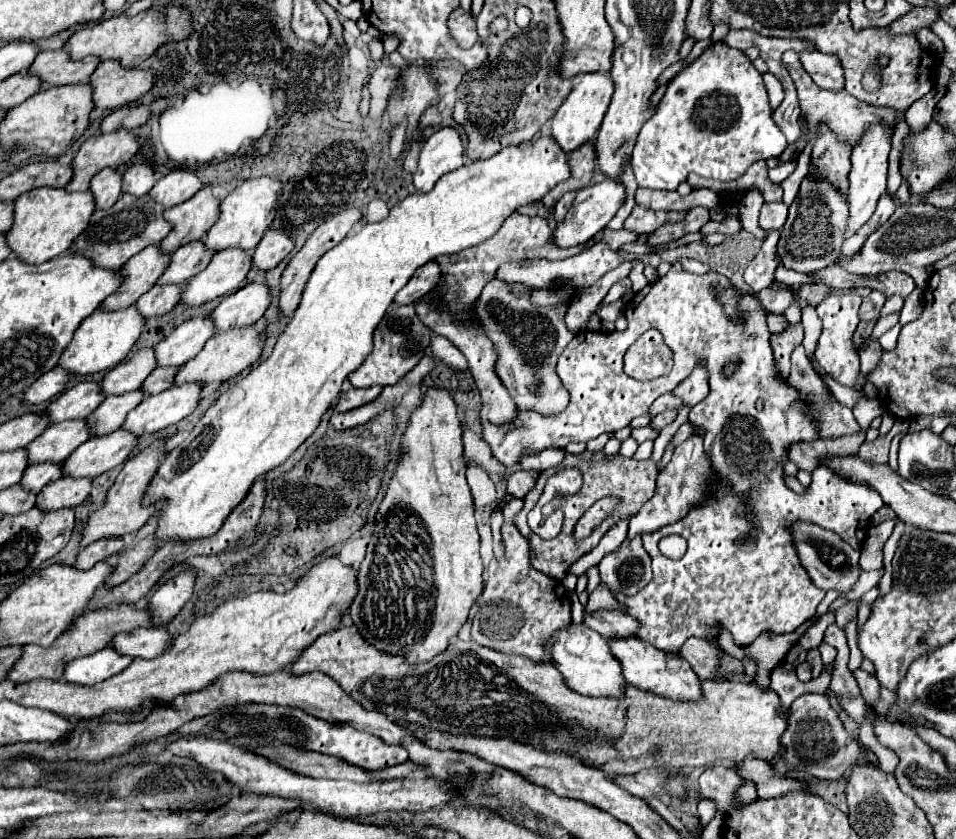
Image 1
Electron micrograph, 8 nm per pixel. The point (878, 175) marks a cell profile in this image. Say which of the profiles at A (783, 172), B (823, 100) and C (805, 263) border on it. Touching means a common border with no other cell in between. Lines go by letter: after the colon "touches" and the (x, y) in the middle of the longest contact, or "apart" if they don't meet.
A: apart
B: touches (873, 123)
C: touches (847, 217)

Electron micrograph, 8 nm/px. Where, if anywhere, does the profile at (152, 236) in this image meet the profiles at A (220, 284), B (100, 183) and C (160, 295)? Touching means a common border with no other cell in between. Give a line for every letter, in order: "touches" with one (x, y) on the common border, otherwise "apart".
A: apart
B: touches (110, 207)
C: apart

